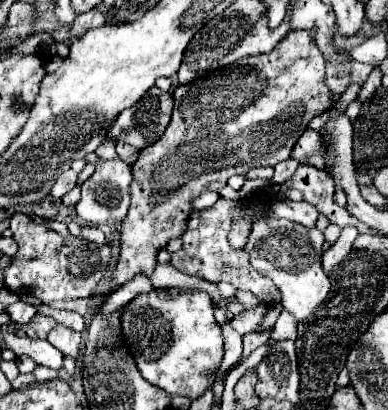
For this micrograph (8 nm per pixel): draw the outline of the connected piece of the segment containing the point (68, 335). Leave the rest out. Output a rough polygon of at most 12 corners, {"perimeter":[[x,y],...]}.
{"perimeter":[[56,324],[48,342],[75,361],[81,335]]}

